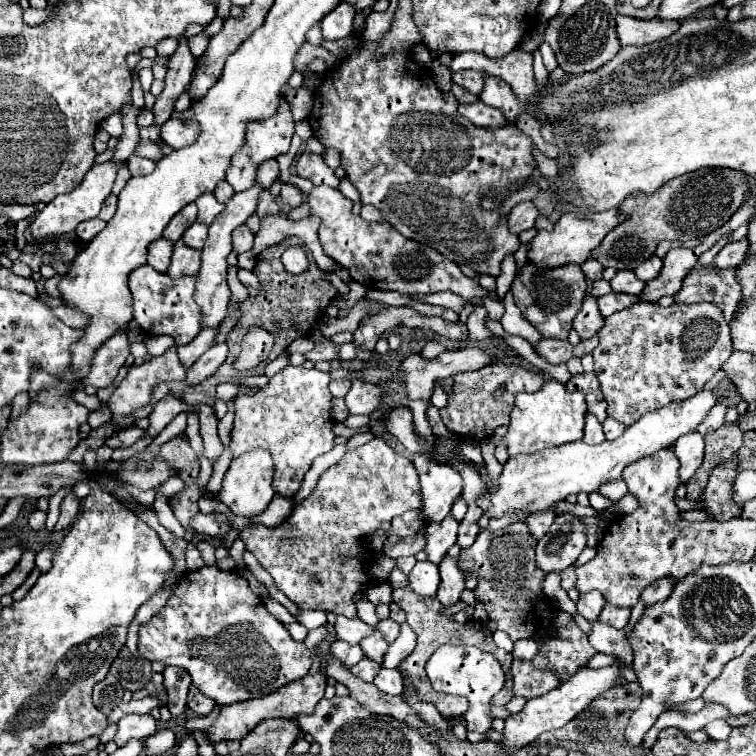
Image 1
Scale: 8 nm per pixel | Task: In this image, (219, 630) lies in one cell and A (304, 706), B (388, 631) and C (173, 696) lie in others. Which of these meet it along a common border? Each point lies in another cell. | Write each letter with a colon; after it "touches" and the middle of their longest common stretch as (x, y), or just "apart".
A: touches (267, 693)
B: apart
C: touches (184, 669)

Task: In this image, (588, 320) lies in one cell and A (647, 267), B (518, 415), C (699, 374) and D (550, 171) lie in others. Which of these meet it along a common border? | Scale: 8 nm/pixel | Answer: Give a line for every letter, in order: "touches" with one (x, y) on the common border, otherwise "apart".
A: apart
B: apart
C: touches (602, 326)
D: apart

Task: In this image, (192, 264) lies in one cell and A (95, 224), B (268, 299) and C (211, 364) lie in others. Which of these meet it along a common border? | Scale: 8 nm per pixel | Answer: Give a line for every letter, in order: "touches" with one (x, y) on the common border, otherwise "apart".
A: apart
B: apart
C: apart

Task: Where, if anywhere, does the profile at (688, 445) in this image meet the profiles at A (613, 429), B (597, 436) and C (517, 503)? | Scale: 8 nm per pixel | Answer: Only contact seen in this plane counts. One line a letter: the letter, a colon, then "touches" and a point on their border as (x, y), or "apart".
A: apart
B: apart
C: touches (682, 436)

